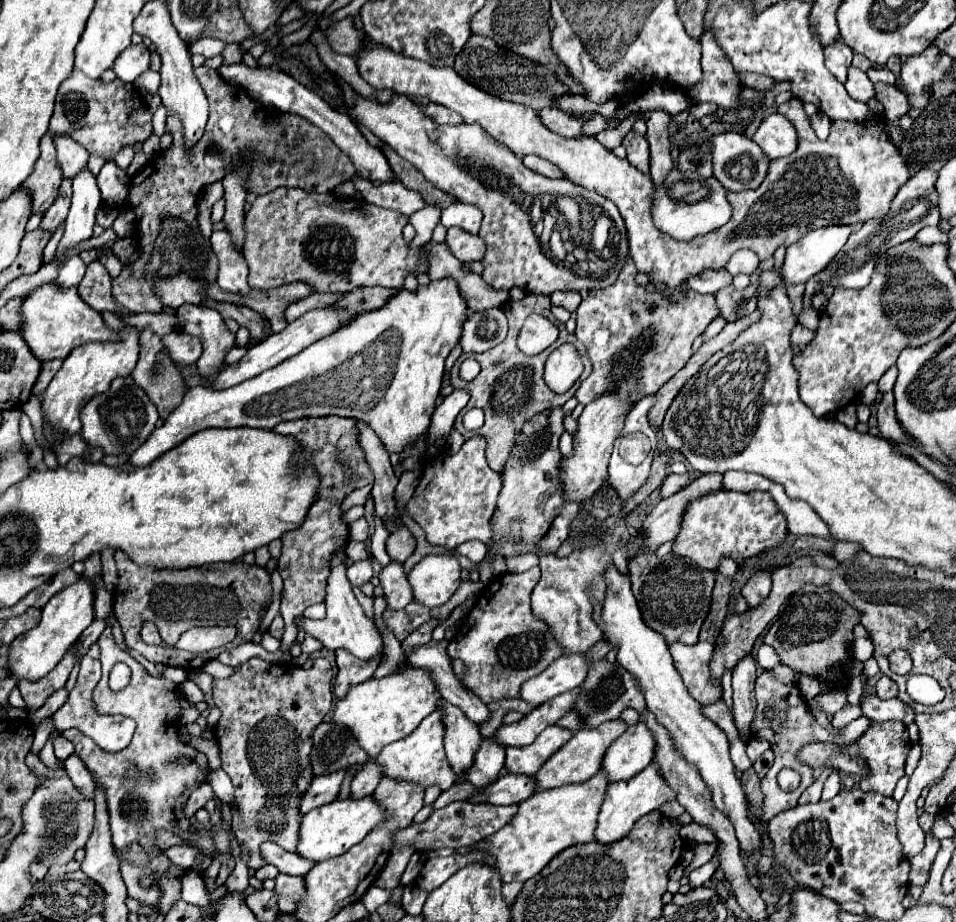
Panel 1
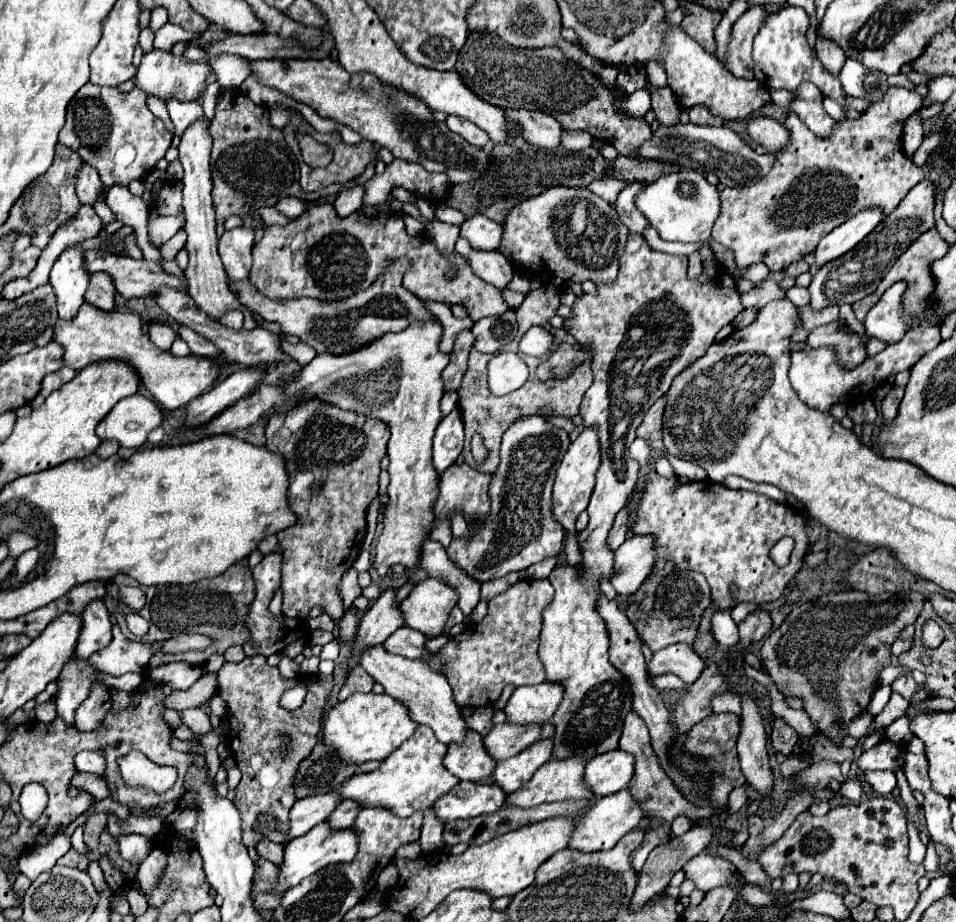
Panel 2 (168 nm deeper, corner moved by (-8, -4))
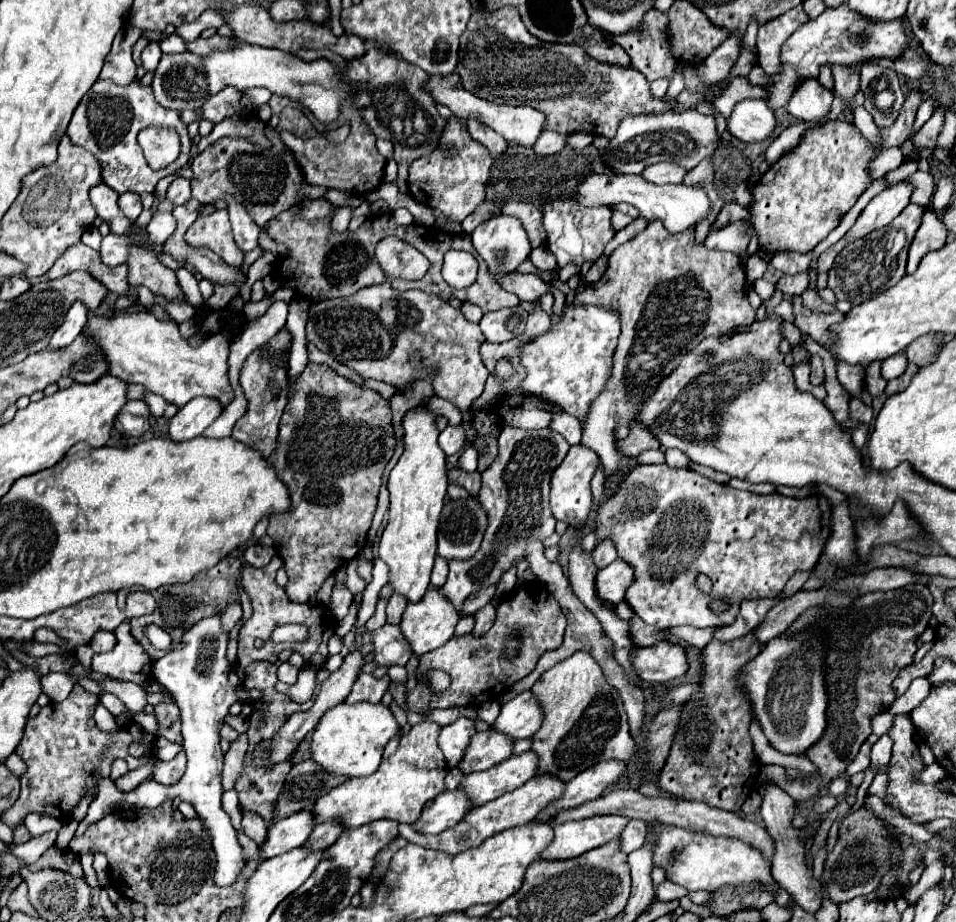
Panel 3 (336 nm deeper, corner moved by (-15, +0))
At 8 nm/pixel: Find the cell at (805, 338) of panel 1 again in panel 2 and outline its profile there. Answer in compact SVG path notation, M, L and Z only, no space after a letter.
M832 322L812 330L808 334L806 344L810 348L830 346L836 352L836 356L842 356L840 366L844 370L854 370L868 358L866 348L860 346L860 336L850 332L842 322Z

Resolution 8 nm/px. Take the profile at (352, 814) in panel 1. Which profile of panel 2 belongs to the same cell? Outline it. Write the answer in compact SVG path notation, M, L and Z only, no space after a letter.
M322 822L316 828L312 828L308 834L292 840L284 848L284 860L278 866L278 882L276 882L274 890L272 890L272 894L284 894L290 888L298 886L310 874L322 870L324 866L350 862L354 856L356 856L356 836L350 830L338 830L338 832L328 830L328 824Z

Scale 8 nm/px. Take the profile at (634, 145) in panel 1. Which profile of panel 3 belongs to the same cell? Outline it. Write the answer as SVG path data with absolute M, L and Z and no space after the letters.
M505 6L505 8L499 8L495 12L473 12L471 14L471 20L467 24L467 30L463 32L461 36L461 44L459 44L459 64L457 64L457 70L459 70L459 76L461 76L461 86L465 90L469 90L471 94L483 98L483 100L489 100L489 102L495 102L495 104L527 104L527 106L537 106L541 112L545 112L545 116L549 116L547 120L547 130L553 130L553 132L561 132L561 134L573 134L573 132L591 132L595 136L607 136L607 138L615 138L615 130L619 128L619 122L627 116L635 116L635 114L661 114L661 112L667 112L675 100L663 100L663 98L653 98L651 92L649 92L649 82L643 78L643 74L639 74L635 68L619 68L619 66L607 66L607 64L601 64L597 60L593 60L591 56L587 56L581 46L575 46L575 44L553 44L553 42L541 42L537 40L535 36L531 36L527 32L527 28L523 26L521 18L519 18L519 12L511 6Z

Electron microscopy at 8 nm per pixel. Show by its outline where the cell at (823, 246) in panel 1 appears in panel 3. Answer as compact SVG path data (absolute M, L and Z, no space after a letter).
M899 182L897 186L889 186L887 190L883 190L881 194L877 194L867 206L865 210L859 214L857 222L853 224L853 228L845 234L847 240L855 240L855 238L863 238L873 230L879 230L883 226L889 226L893 222L893 218L909 204L909 196L911 196L911 186L905 182Z

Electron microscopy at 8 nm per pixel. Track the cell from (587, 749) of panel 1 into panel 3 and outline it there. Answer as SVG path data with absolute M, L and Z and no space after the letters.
M539 774L539 778L531 778L527 780L523 786L519 786L517 790L509 792L509 794L503 794L483 806L477 806L475 810L471 810L459 824L455 824L453 828L447 828L443 830L443 840L441 840L441 834L419 834L415 832L411 825L400 823L399 834L413 842L413 844L419 844L419 846L425 846L425 848L435 848L435 850L443 850L447 854L459 854L463 850L469 850L473 846L479 846L485 838L501 832L501 830L507 830L507 828L513 828L513 826L521 826L521 824L527 824L527 822L533 822L537 818L537 814L547 808L551 802L559 800L563 796L563 790L565 790L565 782L559 782L559 778L555 778L553 774Z

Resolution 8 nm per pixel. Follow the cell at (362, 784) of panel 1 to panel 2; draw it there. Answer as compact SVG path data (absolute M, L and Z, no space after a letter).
M342 800L338 806L336 806L336 810L328 816L328 826L332 828L332 830L346 830L346 828L350 828L352 826L352 822L354 822L354 818L356 818L356 814L360 812L362 808L360 808L360 804L358 802L346 802L346 800Z

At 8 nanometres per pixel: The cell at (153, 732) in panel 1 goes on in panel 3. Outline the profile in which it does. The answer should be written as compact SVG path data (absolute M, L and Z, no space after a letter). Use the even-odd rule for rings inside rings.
M75 686L67 700L63 702L49 702L35 718L27 718L23 742L17 746L17 754L27 764L27 772L21 776L21 796L11 806L11 810L3 812L1 822L5 822L9 828L15 830L27 814L49 814L59 820L69 818L73 808L81 802L85 794L97 796L97 780L109 776L111 762L115 758L123 758L129 766L129 770L135 770L143 764L153 766L151 778L159 784L175 784L181 780L187 764L187 756L183 750L175 756L175 760L159 760L151 752L145 752L141 758L129 756L127 748L131 742L141 742L145 736L145 730L141 724L131 722L127 728L121 728L117 732L103 732L97 728L93 720L93 712L97 706L97 696L83 690L81 686ZM47 788L49 788L49 800L47 800ZM49 802L49 804L47 804ZM49 810L49 812L47 812Z

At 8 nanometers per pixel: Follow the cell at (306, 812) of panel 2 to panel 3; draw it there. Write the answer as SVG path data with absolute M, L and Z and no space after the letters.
M301 810L299 814L291 814L283 820L279 820L277 824L273 824L269 828L269 834L267 834L267 840L261 844L261 854L263 858L273 858L277 854L283 854L291 848L297 848L297 846L303 846L311 834L311 830L315 828L315 814L311 810Z

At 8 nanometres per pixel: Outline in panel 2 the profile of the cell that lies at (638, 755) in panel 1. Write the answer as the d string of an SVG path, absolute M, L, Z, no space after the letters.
M624 750L598 754L584 768L584 784L598 798L624 790L632 776L634 758Z

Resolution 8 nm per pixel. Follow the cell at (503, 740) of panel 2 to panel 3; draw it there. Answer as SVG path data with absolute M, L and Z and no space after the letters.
M489 728L487 732L477 732L471 738L471 746L467 748L459 768L465 774L487 770L507 760L511 754L513 754L511 738L507 738L507 734L499 734L499 730Z

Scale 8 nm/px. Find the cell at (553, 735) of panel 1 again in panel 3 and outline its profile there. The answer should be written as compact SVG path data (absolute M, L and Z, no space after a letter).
M527 750L519 756L511 756L509 760L485 772L469 774L467 778L463 778L461 788L467 792L467 796L475 806L481 806L493 798L499 798L519 788L533 774L535 774L535 754Z

